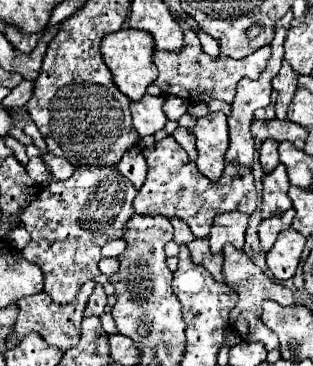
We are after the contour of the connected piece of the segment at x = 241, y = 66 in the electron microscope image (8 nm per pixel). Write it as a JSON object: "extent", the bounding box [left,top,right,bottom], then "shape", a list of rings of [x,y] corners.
{"extent":[152,21,272,103],"shape":[[[180,21],[180,27],[184,29],[184,49],[182,53],[170,53],[170,51],[156,51],[152,61],[158,67],[158,87],[162,89],[162,95],[166,97],[182,97],[182,99],[190,99],[190,101],[212,101],[212,99],[222,99],[226,103],[232,103],[234,93],[236,93],[236,85],[240,79],[248,77],[248,79],[258,79],[260,73],[266,69],[268,59],[272,55],[272,47],[264,45],[258,51],[254,51],[252,55],[244,57],[244,59],[212,59],[208,57],[198,41],[198,35],[194,31],[188,29],[188,25],[184,21]]]}

